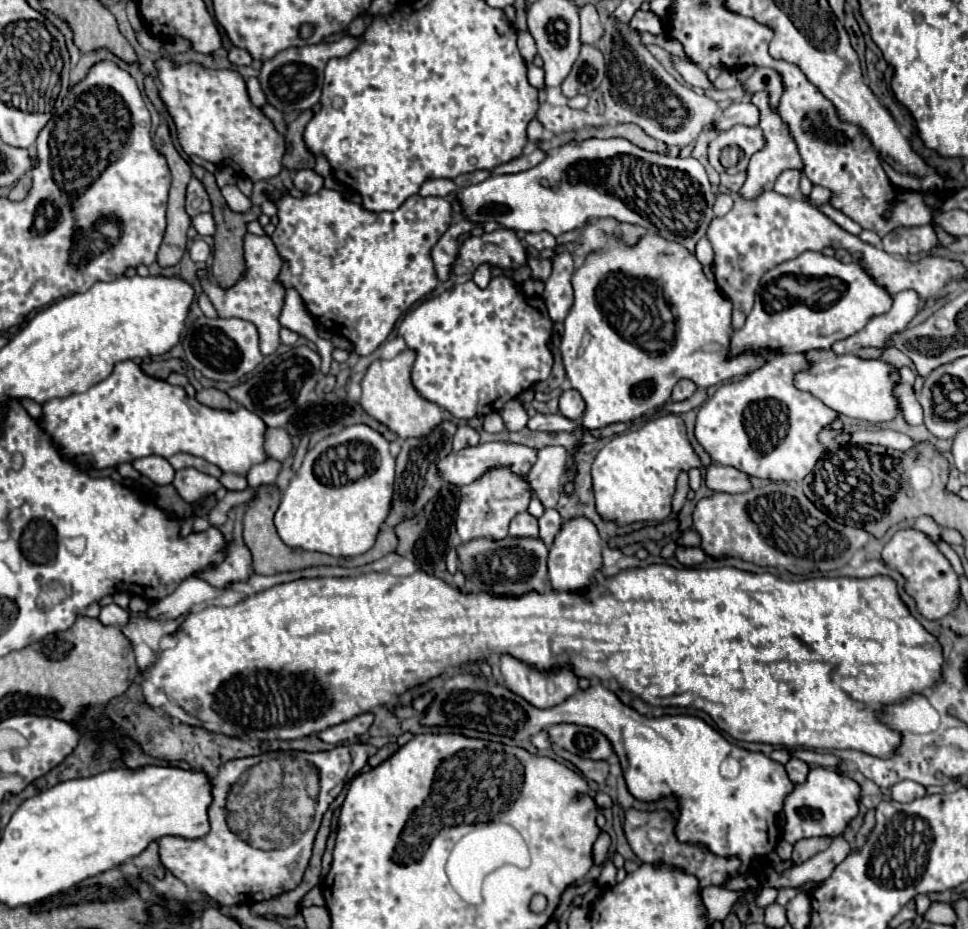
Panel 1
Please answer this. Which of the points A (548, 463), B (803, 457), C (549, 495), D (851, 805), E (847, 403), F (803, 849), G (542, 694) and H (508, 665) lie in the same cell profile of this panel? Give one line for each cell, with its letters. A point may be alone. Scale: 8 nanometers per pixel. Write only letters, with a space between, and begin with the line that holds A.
A C
B
D
E
F
G H

